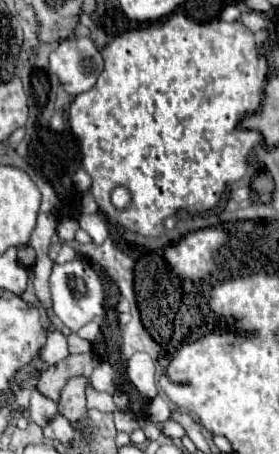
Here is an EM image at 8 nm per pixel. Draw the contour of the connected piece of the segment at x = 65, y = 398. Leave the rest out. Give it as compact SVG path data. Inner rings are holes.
M72 376L66 380L66 384L60 392L60 400L58 400L58 412L64 418L68 418L68 420L88 418L86 386L88 386L86 376Z

